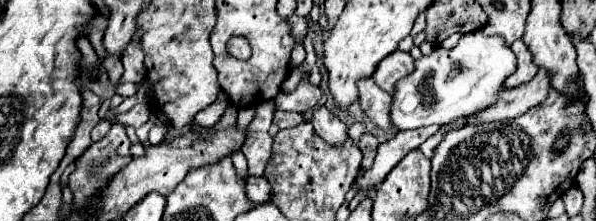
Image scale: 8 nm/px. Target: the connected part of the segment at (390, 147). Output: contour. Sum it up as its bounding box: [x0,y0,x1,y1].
[357,126,439,188]

